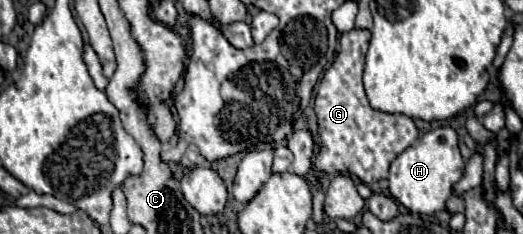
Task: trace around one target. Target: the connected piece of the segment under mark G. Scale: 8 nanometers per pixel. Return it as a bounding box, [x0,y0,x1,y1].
[314,29,418,185]

